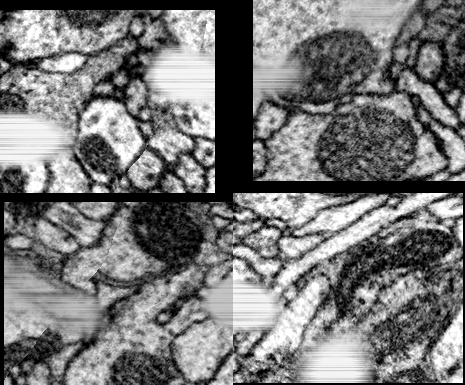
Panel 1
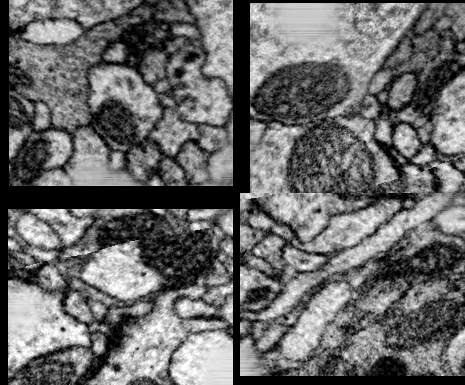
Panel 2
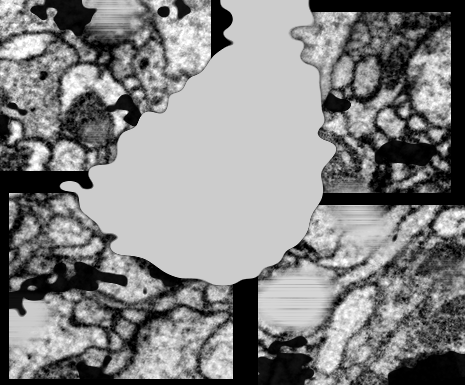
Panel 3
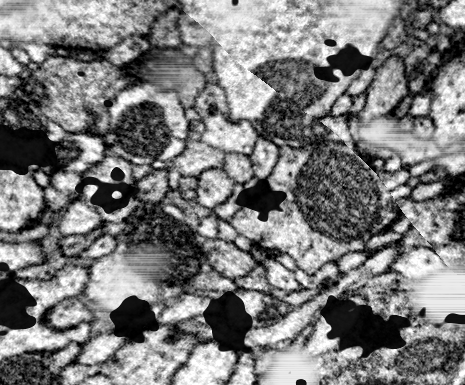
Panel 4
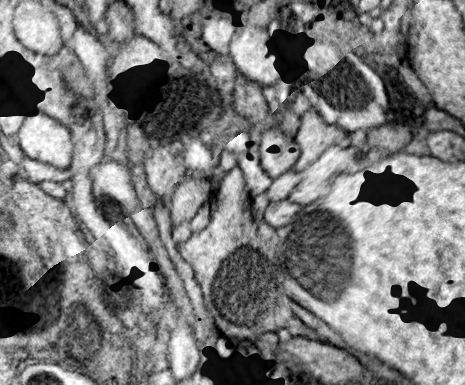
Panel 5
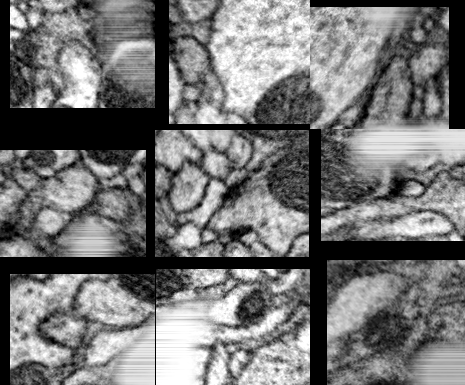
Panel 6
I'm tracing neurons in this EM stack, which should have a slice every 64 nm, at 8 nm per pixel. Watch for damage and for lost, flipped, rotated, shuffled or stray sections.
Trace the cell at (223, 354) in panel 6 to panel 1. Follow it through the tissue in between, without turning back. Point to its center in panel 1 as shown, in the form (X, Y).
(232, 372)

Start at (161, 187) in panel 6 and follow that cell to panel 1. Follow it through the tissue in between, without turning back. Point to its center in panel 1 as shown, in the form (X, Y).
(175, 188)

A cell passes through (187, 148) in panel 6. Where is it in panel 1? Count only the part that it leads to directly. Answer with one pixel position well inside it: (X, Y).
(169, 140)

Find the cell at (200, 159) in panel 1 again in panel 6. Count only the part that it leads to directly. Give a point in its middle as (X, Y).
(215, 165)

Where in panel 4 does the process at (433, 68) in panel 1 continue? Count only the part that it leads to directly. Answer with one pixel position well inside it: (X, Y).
(390, 87)

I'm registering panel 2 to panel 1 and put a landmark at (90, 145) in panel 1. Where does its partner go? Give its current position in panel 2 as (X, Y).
(111, 119)

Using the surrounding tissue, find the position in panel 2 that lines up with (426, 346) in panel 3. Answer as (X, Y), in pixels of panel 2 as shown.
(392, 347)

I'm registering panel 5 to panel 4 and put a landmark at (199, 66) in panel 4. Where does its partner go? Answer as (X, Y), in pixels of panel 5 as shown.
(406, 144)

